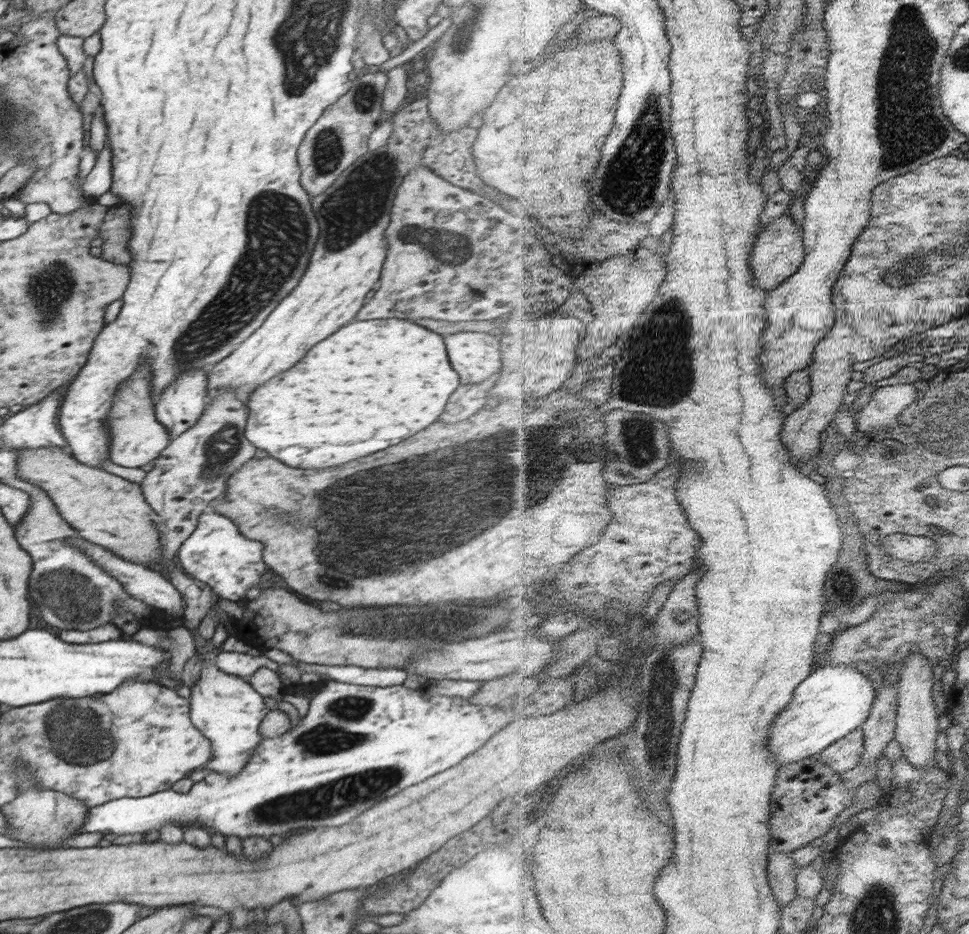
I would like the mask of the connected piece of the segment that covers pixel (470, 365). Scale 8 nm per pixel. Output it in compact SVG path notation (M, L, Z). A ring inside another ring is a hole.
M458 332L444 338L452 368L460 374L460 384L484 382L500 370L499 334Z

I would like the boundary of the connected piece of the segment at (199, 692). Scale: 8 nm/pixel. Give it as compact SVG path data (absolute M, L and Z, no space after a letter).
M209 659L202 665L198 680L191 686L189 708L192 724L210 740L213 748L204 770L222 776L238 776L250 760L251 752L264 740L260 735L260 724L270 709L248 679L220 670Z

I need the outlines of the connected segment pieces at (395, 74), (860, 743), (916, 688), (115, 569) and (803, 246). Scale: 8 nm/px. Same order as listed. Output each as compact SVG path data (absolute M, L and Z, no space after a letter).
M402 66L394 67L386 73L388 75L388 82L383 92L379 124L391 118L402 108L402 104L406 100L406 94L408 94L405 68Z
M858 728L844 739L838 740L832 747L821 754L826 765L838 773L848 773L858 767L867 751L867 734L864 728Z
M912 652L900 670L900 700L897 738L904 749L905 756L920 770L938 768L936 750L940 734L941 716L935 698L934 667L932 661L922 652Z
M74 536L72 538L67 538L65 541L73 547L82 549L94 562L96 562L96 564L98 564L98 566L101 566L108 574L116 578L131 597L143 600L146 604L149 604L149 606L160 608L168 613L176 612L183 614L186 608L184 598L180 592L178 592L178 589L157 571L149 569L142 564L124 560L109 550L102 550L101 546L98 548L93 542L90 544L90 542L80 540L80 538L74 538Z
M786 210L771 223L759 236L756 242L754 254L752 254L752 266L755 269L756 278L760 282L760 287L768 292L776 291L782 284L789 280L803 267L808 256L808 244L806 241L805 224L801 227L796 224L793 215Z

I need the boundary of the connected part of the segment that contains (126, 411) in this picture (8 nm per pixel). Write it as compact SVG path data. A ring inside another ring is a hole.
M143 361L131 378L119 387L113 398L112 410L107 418L107 427L111 434L109 459L118 466L140 468L160 456L171 438L167 428L155 417L155 401L151 396L151 368Z

